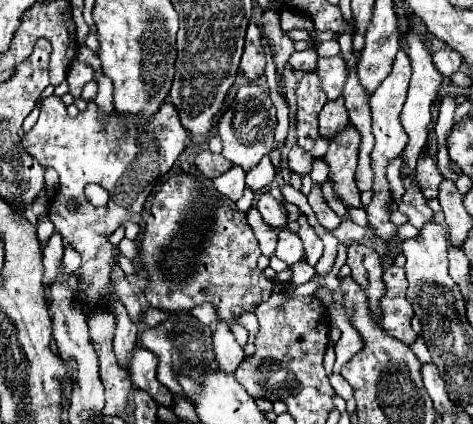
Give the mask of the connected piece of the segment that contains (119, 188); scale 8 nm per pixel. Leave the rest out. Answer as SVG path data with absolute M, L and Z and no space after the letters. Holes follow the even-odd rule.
M52 94L41 103L41 115L39 121L35 123L35 127L21 139L25 151L29 155L33 155L43 167L53 167L59 173L59 191L51 201L49 207L49 219L55 225L55 231L61 235L63 239L63 247L73 247L79 255L81 255L81 267L77 269L77 279L79 283L85 283L87 289L83 293L77 293L77 297L87 297L87 299L79 299L79 305L85 313L91 313L93 309L111 309L111 299L115 295L115 289L111 285L111 273L113 273L113 265L117 263L117 255L119 249L115 245L109 243L111 233L121 227L125 221L133 221L133 223L141 223L141 213L145 207L145 201L153 189L153 185L171 171L173 163L177 161L177 157L183 153L185 143L189 133L181 127L179 119L177 119L177 109L169 103L169 99L161 105L159 113L153 117L153 123L149 123L149 127L145 127L145 131L137 131L137 135L129 135L129 139L125 139L125 127L137 127L133 125L133 119L117 119L117 115L109 115L109 119L105 123L99 121L99 113L97 113L97 105L89 103L87 111L79 113L77 117L70 117L61 98ZM87 183L99 183L103 189L109 191L109 203L103 207L93 207L85 195L83 195L83 187ZM75 199L79 203L79 211L67 211L67 201Z

